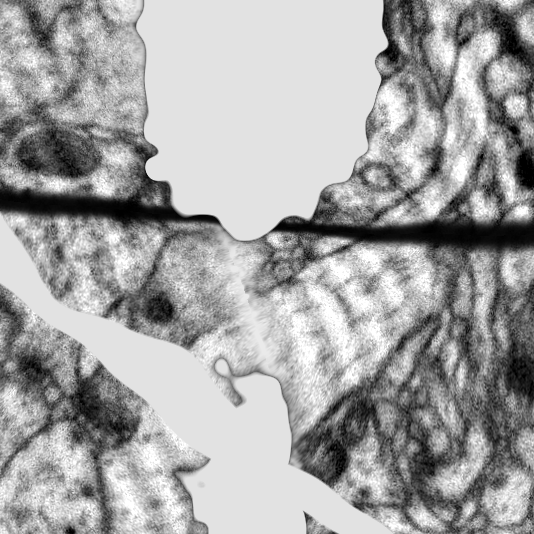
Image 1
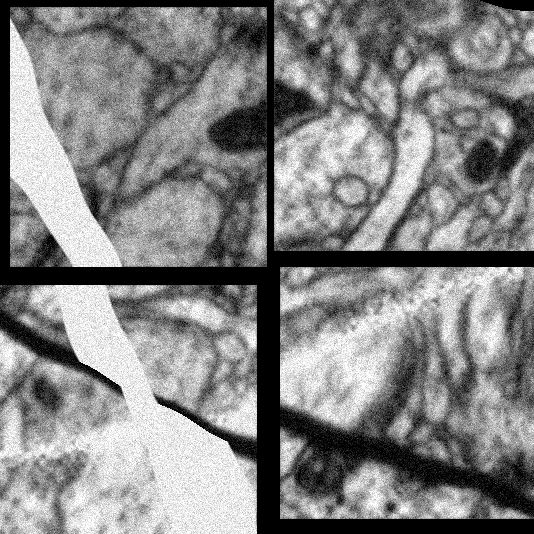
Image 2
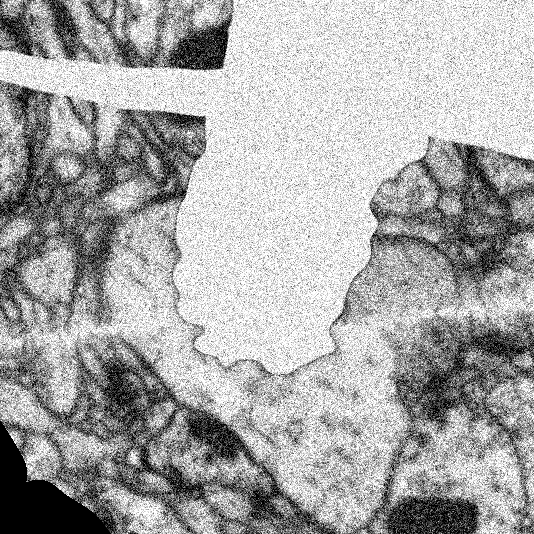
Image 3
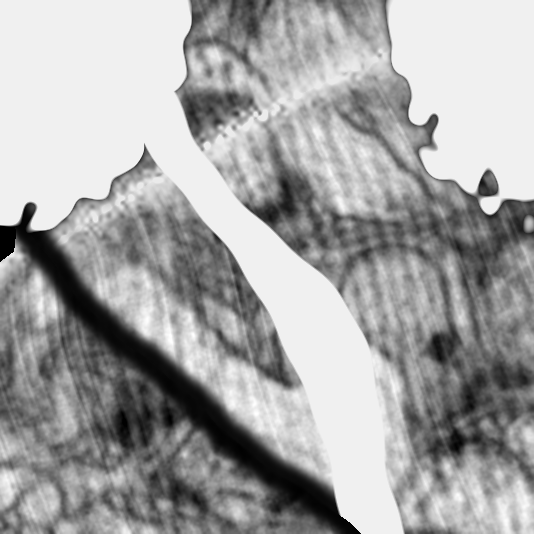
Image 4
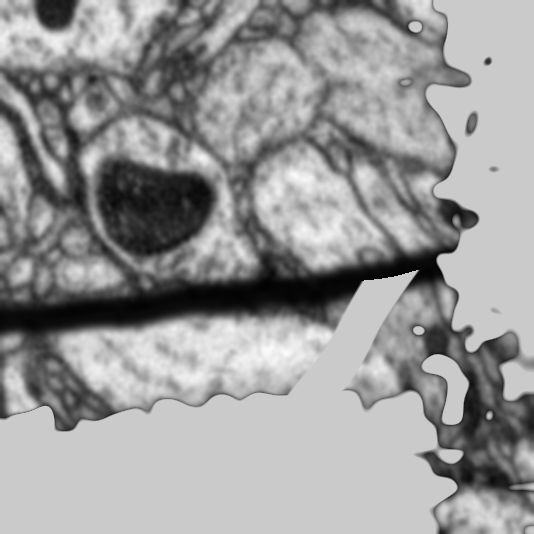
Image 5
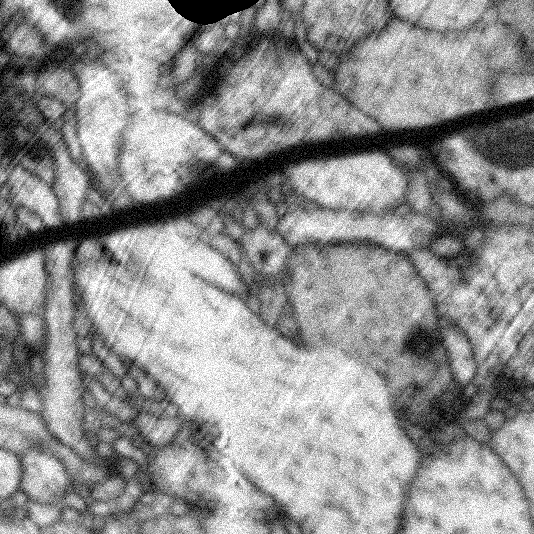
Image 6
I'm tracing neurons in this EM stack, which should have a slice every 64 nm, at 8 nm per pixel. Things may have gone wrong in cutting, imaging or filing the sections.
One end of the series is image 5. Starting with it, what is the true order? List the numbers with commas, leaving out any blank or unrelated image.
5, 4, 3, 6, 1, 2

